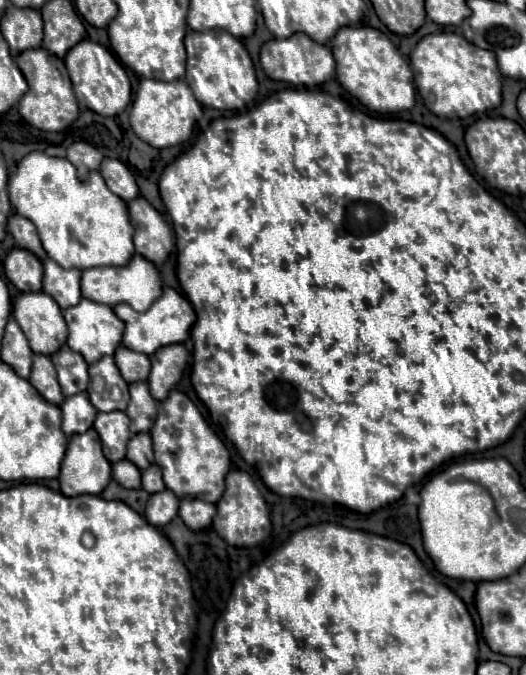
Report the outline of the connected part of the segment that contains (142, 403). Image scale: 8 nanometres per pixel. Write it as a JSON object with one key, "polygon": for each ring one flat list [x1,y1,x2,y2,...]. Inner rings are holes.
{"polygon":[[147,382,141,384,131,384,129,386,129,406,127,406,127,416,131,420,131,432,149,432,157,414,157,400,151,396]]}

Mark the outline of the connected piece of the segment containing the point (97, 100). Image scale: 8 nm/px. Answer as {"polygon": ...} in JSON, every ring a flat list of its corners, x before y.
{"polygon":[[85,38,85,40,81,40,81,44,75,44,69,50,69,54,65,56,65,66,69,70,79,106,89,108,101,116,119,116,127,108,127,104,131,100,129,78,123,70,123,66,115,60,115,56,107,48]]}

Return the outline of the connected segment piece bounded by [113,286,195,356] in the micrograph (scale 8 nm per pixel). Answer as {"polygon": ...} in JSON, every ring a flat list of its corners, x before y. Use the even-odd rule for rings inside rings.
{"polygon":[[169,286,163,288,163,294,145,312,135,312,127,304,113,306,113,312,125,324,125,334,123,334,121,346,147,354,147,356,151,356,155,350,169,346,169,344,183,344,189,338,191,326,195,324,195,312,193,312,191,304,187,302,187,298,183,298,179,292,175,292]]}

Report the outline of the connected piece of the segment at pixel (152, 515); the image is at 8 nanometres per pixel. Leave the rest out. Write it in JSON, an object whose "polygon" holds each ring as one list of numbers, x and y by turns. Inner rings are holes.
{"polygon":[[169,490,157,492,147,502,145,518,151,526,163,528,177,516,177,508,179,508,179,500,177,500,177,496,173,496,173,492,169,492]]}

